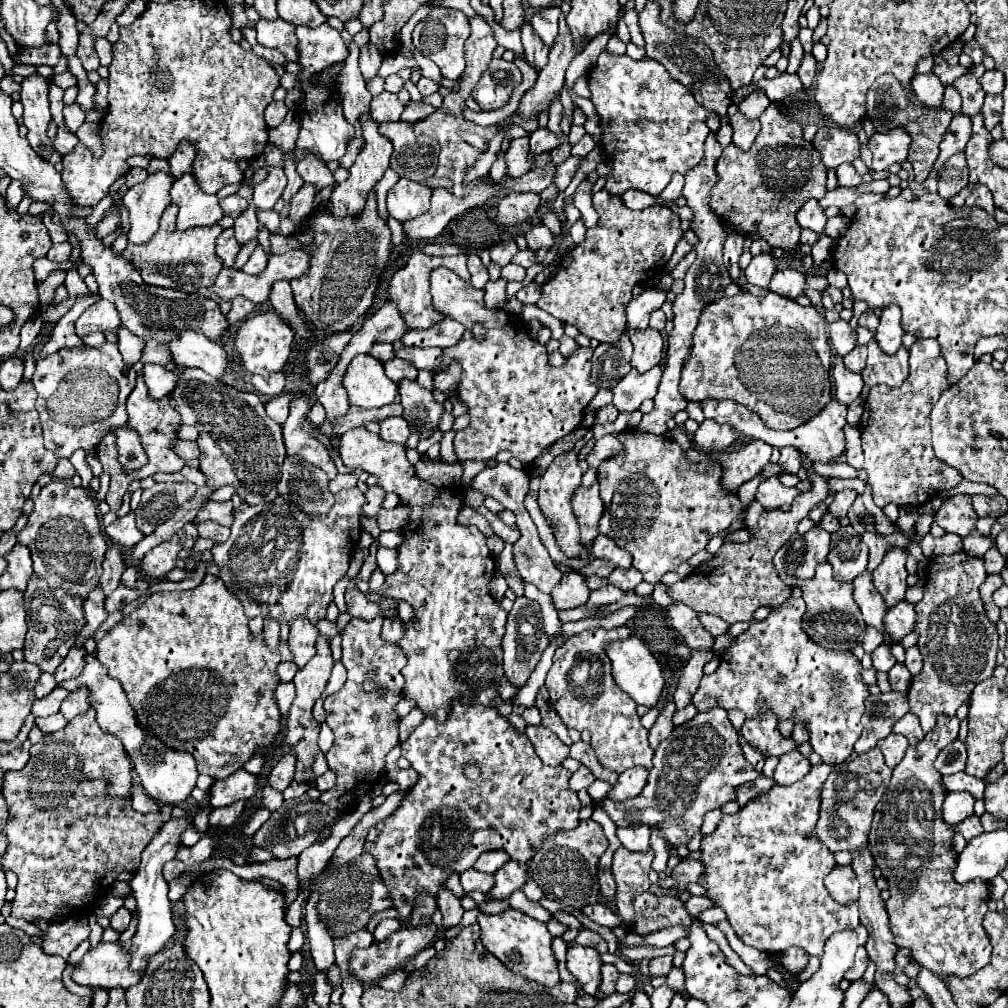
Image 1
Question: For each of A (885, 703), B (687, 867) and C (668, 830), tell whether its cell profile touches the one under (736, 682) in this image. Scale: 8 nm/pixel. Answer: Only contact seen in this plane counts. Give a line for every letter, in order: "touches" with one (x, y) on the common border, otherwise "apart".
A: touches (861, 722)
B: apart
C: touches (714, 707)

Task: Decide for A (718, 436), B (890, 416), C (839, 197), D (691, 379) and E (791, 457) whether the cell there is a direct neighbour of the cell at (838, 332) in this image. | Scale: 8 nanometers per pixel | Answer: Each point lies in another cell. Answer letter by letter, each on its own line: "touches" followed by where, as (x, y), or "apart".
A: apart
B: apart
C: apart
D: touches (829, 339)
E: apart

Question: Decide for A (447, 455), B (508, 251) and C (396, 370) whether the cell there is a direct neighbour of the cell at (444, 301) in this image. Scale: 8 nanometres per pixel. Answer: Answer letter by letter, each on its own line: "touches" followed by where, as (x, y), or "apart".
A: touches (454, 447)
B: apart
C: apart

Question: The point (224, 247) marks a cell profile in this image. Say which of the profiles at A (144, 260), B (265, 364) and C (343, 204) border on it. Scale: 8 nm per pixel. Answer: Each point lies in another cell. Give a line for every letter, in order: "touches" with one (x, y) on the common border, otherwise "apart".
A: touches (215, 247)
B: apart
C: apart

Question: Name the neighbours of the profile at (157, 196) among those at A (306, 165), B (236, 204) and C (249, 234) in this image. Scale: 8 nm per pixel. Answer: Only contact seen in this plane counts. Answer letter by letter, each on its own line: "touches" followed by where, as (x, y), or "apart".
A: apart
B: apart
C: apart

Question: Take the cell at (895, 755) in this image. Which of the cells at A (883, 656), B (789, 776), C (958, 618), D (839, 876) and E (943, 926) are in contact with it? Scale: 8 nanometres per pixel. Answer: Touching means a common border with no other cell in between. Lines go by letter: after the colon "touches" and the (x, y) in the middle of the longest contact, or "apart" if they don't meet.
A: apart
B: apart
C: apart
D: apart
E: touches (901, 759)

